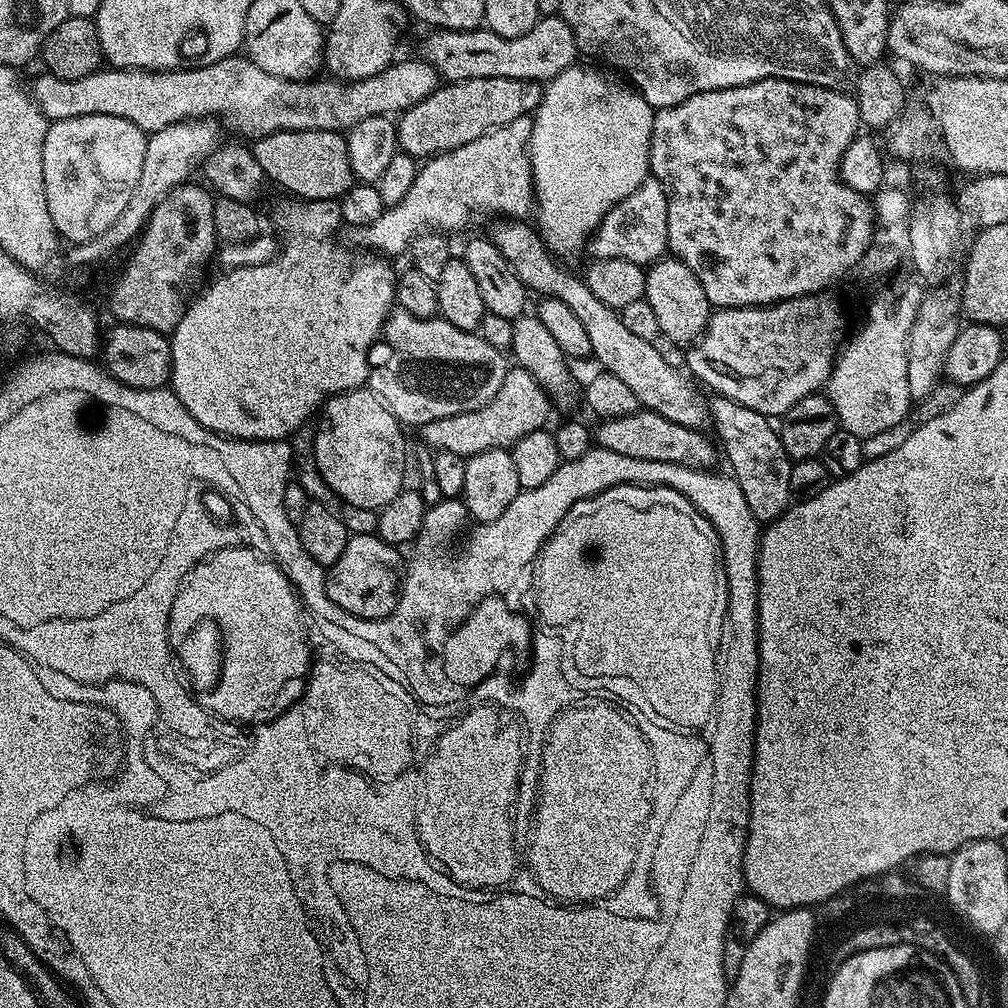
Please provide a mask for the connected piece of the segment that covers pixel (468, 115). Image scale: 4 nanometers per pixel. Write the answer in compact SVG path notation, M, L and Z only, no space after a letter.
M470 78L445 83L422 102L407 108L399 117L396 124L399 151L417 158L431 158L439 156L441 152L452 152L458 146L466 146L466 142L474 142L474 138L482 138L482 134L490 134L490 130L514 122L514 118L532 116L544 99L544 90L545 85L541 81L522 78Z

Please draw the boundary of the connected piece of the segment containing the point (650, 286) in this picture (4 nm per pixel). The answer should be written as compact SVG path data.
M668 254L651 265L647 273L644 299L650 302L650 307L658 318L661 337L665 341L668 339L672 344L684 344L683 346L695 344L706 330L714 309L706 298L706 290L702 290L702 282L698 282L694 270L690 270L686 262Z

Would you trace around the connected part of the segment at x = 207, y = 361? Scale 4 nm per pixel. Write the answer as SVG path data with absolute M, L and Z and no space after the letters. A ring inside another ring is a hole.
M283 212L279 213L280 232L285 236L284 245L279 245L278 251L265 264L255 264L249 268L227 269L200 297L189 303L188 309L182 314L182 322L170 334L172 345L172 379L170 389L176 395L176 400L201 426L205 433L215 434L230 440L288 440L299 427L309 423L314 414L321 411L325 400L337 396L339 392L348 392L351 388L359 388L368 379L368 351L375 340L381 339L384 323L394 311L396 304L397 273L383 255L371 250L353 250L336 244L331 236L324 236L328 228L312 228L308 224L308 216L312 212Z

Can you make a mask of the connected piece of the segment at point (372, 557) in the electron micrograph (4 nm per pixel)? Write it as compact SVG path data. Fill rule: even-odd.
M378 534L349 535L346 550L327 569L322 583L328 600L346 616L357 616L361 621L375 622L396 609L402 583L401 549L388 544Z

